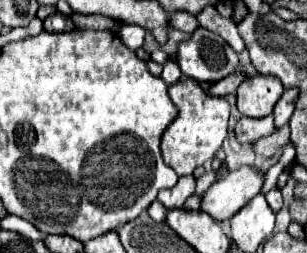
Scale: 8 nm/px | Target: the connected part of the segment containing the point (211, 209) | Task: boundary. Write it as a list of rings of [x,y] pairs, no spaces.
[[[249,166],[227,172],[203,192],[201,210],[217,222],[229,222],[231,216],[235,216],[237,208],[243,208],[253,196],[259,194],[263,178],[263,174]]]

